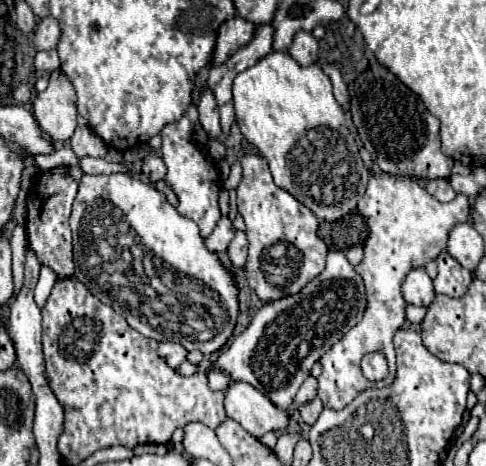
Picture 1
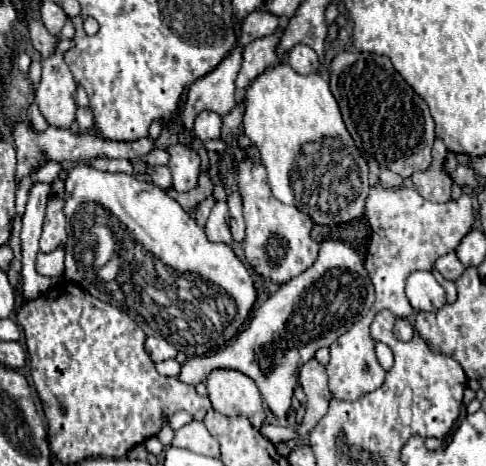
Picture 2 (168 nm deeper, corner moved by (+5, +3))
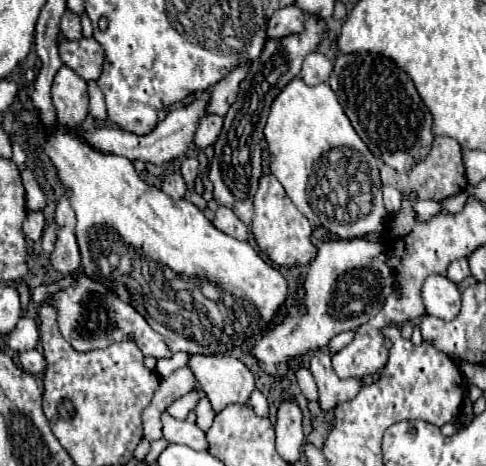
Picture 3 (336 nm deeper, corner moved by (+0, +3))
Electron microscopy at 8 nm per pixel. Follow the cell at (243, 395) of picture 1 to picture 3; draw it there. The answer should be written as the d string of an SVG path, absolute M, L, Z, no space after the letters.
M189 355L187 367L211 401L215 413L231 403L247 403L255 389L253 373L229 355Z

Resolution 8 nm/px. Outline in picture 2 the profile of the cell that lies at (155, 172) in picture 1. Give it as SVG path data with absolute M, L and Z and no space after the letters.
M160 165L160 167L154 167L154 173L152 173L152 183L158 185L160 189L168 189L172 185L172 175L170 175L170 169L166 165Z

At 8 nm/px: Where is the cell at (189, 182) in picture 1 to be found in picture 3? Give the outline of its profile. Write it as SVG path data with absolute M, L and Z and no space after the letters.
M189 157L189 159L185 159L181 163L181 175L183 175L183 179L185 179L185 183L187 183L189 189L193 189L195 175L197 175L197 167L199 167L199 163L197 163L195 157Z

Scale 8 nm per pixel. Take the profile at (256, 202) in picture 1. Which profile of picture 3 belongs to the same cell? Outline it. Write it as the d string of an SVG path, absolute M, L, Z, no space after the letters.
M263 175L259 181L259 189L255 195L255 217L251 223L255 241L263 253L279 267L301 267L315 259L317 249L311 243L311 231L307 217L299 213L299 209L287 197L283 185L273 175Z

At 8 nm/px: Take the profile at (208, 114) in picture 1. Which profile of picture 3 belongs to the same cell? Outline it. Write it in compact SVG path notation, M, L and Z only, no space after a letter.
M205 115L201 121L199 121L199 127L197 127L197 133L195 133L195 143L197 147L205 149L209 145L213 145L221 133L221 127L223 127L223 117L215 117L215 115Z

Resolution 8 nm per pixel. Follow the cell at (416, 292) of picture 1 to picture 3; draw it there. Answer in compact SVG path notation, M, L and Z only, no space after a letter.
M429 275L423 283L423 303L429 315L451 321L461 309L461 291L447 275Z

